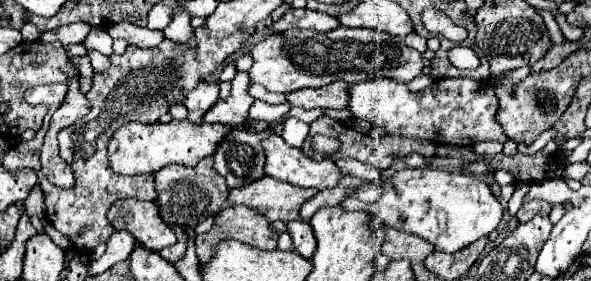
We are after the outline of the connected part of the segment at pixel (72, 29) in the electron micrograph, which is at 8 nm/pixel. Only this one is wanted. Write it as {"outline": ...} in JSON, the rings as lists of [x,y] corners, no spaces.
{"outline":[[[76,22],[76,24],[68,24],[68,26],[60,26],[56,30],[44,32],[40,42],[56,42],[58,40],[64,46],[68,46],[68,44],[80,44],[88,36],[88,32],[90,32],[90,24]]]}

